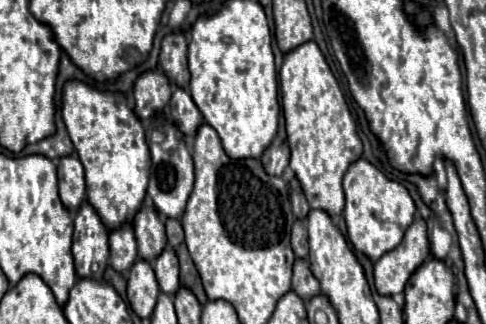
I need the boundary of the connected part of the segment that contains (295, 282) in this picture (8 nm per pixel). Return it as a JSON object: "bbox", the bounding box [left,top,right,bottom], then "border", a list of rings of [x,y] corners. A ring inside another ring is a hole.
{"bbox":[292,260,320,302],"border":[[[302,260],[302,262],[294,262],[294,276],[292,276],[292,290],[304,300],[308,302],[310,298],[318,296],[320,294],[320,286],[318,286],[318,280],[312,276],[310,272],[310,266],[308,266],[308,260]]]}

